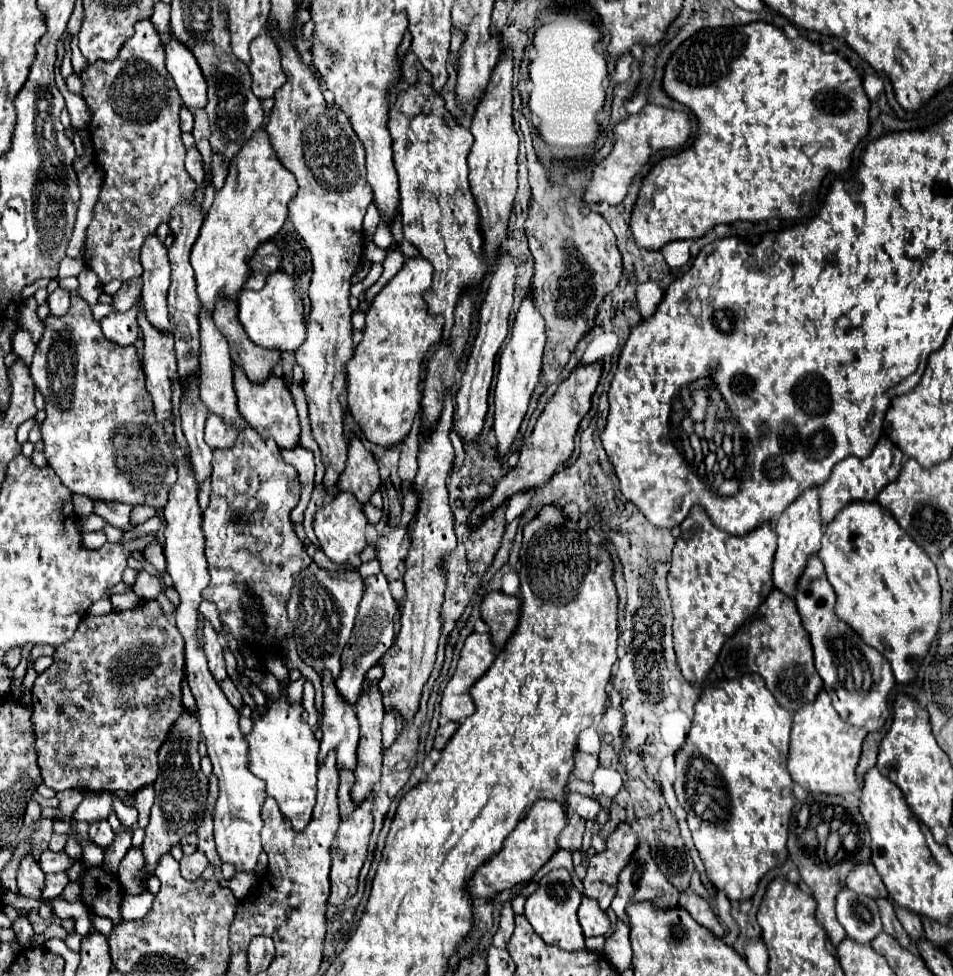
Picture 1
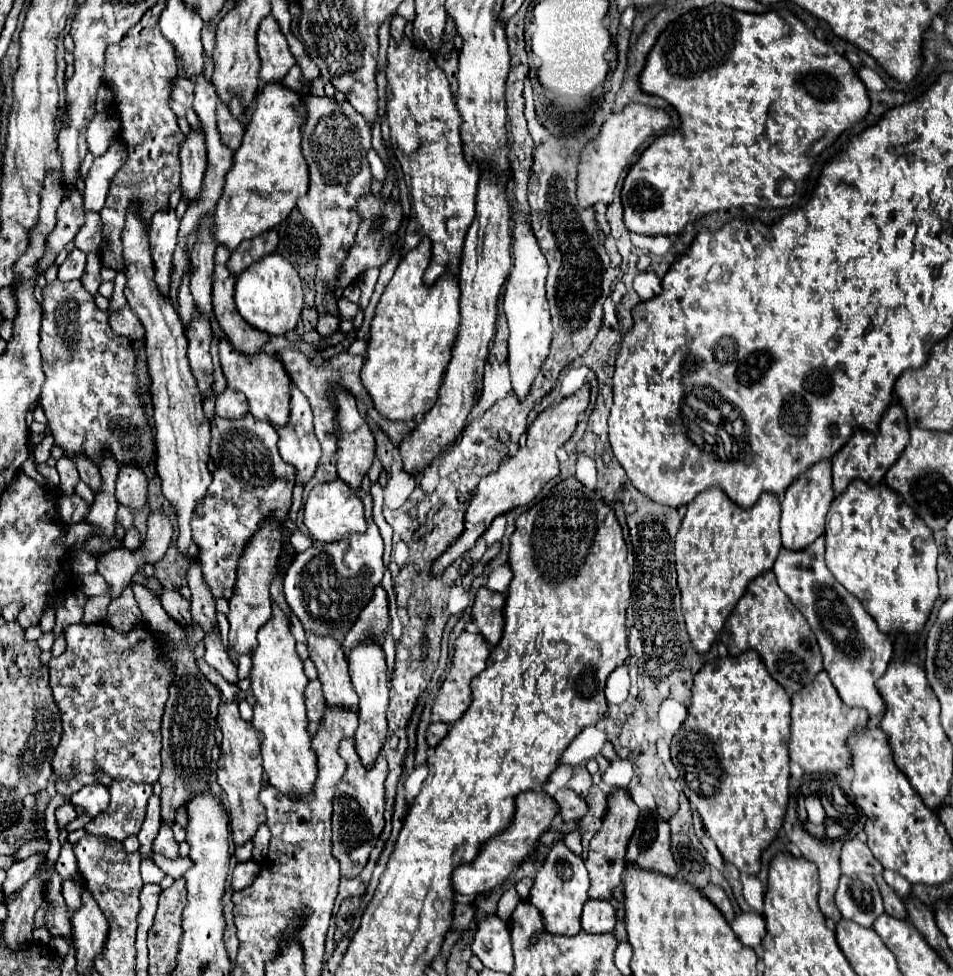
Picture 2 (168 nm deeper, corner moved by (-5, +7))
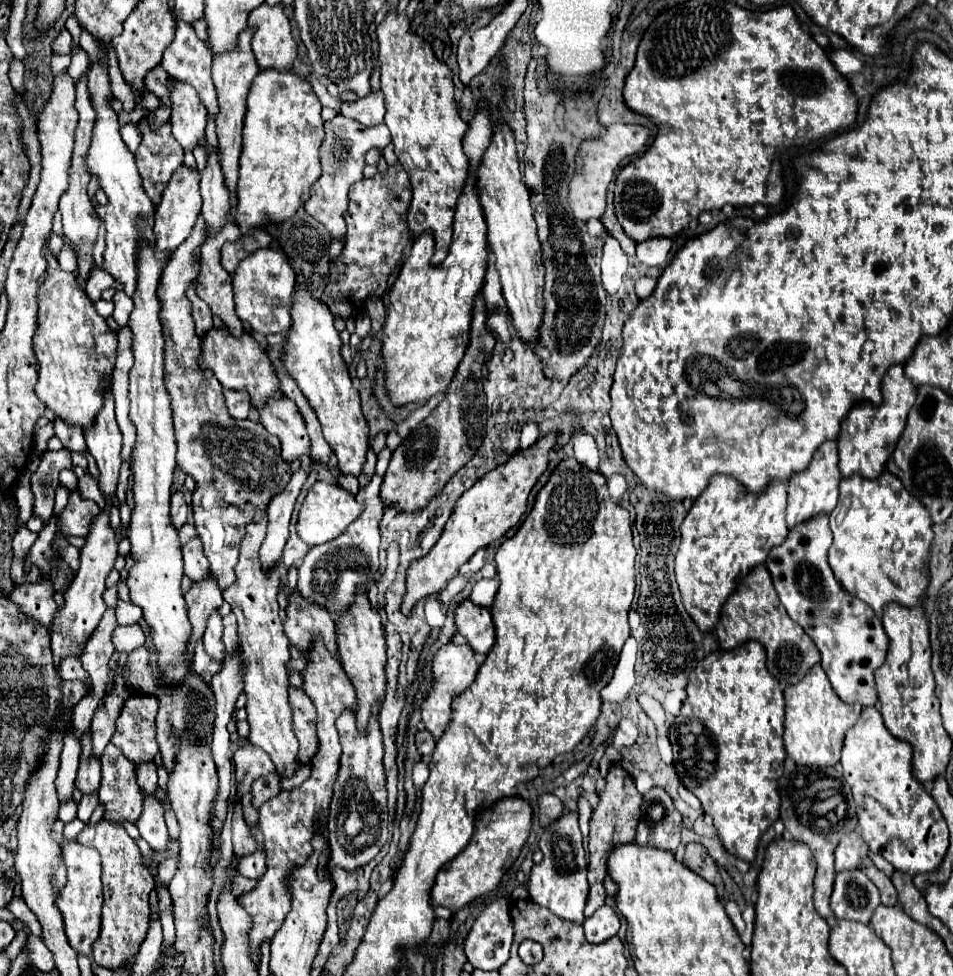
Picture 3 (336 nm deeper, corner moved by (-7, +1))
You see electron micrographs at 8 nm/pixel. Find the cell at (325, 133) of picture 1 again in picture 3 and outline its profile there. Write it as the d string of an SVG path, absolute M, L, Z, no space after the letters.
M337 115L333 121L325 123L325 141L321 145L321 177L311 185L311 197L303 205L307 213L311 213L319 223L323 223L331 237L343 237L345 235L345 221L343 213L347 211L347 193L349 187L363 179L363 167L365 167L365 153L371 147L385 147L379 143L391 143L391 133L385 123L379 123L375 127L365 127L353 119L347 119L343 115Z

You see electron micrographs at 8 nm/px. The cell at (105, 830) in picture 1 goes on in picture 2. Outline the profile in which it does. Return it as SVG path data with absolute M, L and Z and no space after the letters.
M85 785L81 791L71 795L71 803L95 819L105 811L105 807L109 807L109 791L103 785Z

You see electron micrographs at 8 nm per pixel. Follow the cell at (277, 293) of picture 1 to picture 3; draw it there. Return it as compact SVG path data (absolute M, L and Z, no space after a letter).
M271 247L259 249L245 257L235 273L233 273L233 291L235 291L235 309L237 317L249 325L251 331L273 335L285 335L291 327L291 303L293 303L293 289L295 289L295 271L289 267L285 255Z

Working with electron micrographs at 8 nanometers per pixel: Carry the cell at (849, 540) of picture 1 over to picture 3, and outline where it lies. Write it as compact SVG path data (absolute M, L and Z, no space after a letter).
M887 469L879 479L851 475L841 481L841 497L853 497L851 509L841 523L835 521L839 507L831 513L833 545L829 549L829 565L841 587L871 605L881 617L883 605L895 601L899 605L917 605L929 585L929 547L933 539L931 517L919 499L907 493L905 485Z

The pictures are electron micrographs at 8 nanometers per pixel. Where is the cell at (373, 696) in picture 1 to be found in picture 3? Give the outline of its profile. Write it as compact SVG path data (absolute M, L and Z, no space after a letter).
M355 597L355 605L351 605L351 613L343 613L337 621L337 657L341 661L343 671L347 673L351 685L357 693L357 725L363 731L367 727L371 711L379 705L379 699L385 693L385 637L379 613L373 609L367 597Z

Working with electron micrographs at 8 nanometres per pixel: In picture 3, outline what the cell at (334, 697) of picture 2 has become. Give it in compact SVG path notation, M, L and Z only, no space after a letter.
M297 591L289 595L289 603L285 609L285 633L293 645L297 645L307 657L311 641L321 635L327 649L337 653L335 647L335 621L327 609L319 609L319 605L311 605L311 601L303 601Z

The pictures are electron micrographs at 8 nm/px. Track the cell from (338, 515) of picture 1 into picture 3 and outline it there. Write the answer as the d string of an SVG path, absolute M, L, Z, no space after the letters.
M317 481L309 489L309 493L307 493L307 497L305 497L305 501L303 501L301 509L299 509L297 533L309 547L333 541L361 515L361 511L363 511L363 505L359 505L355 501L355 497L351 493L347 493L343 487L331 485L327 481Z

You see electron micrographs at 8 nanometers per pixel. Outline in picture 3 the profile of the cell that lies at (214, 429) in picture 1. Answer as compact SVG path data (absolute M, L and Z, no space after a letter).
M223 391L227 411L233 419L247 419L251 413L251 401L247 401L247 393L235 393L235 391Z

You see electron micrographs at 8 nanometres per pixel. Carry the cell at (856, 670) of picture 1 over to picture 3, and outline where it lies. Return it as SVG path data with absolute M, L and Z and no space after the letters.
M823 513L823 517L799 525L799 529L789 529L789 537L783 545L771 549L765 565L789 617L813 637L813 643L821 653L821 667L825 669L835 693L845 703L861 703L863 707L875 705L877 691L873 671L885 663L889 641L875 611L857 597L843 593L843 587L835 581L827 563L829 547L829 515Z

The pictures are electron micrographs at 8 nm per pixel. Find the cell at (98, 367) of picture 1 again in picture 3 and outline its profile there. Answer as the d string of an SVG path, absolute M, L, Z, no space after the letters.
M45 247L43 255L47 259L47 271L45 281L37 291L39 315L37 333L33 337L33 351L39 363L39 381L35 385L35 393L45 407L49 407L65 423L89 427L103 407L107 375L111 375L115 365L117 337L107 327L105 319L95 311L93 301L77 283L77 277L61 269L49 247Z

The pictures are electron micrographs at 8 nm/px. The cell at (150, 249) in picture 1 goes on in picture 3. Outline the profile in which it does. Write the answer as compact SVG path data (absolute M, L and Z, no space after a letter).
M185 163L173 173L167 189L163 191L161 203L155 207L155 237L157 247L163 251L177 249L191 233L199 213L201 213L201 193L199 193L199 169L187 167Z

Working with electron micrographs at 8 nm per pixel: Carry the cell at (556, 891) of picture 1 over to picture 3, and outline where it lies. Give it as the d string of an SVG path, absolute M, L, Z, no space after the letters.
M563 811L563 815L553 821L539 839L539 849L543 851L543 861L531 869L529 875L529 895L535 903L551 909L555 915L567 921L583 923L583 907L587 901L587 857L581 841L581 831L577 825L577 811Z

